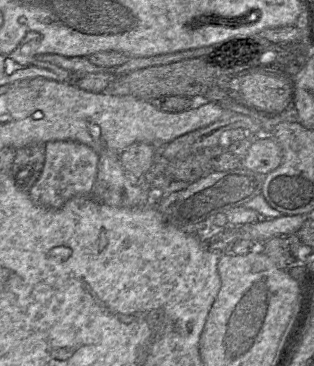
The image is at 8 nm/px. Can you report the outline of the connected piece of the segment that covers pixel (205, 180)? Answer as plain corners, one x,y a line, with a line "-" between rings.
240,167
224,172
206,172
204,176
189,184
184,190
154,198
151,205
162,215
164,223
193,235
196,230
202,230
203,221
219,213
242,207
261,194
264,177
265,175

